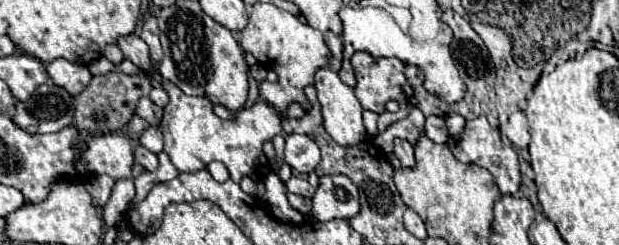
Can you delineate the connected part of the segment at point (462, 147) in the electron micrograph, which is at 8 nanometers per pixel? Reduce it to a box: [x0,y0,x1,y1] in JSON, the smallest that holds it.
[451,117,521,195]

